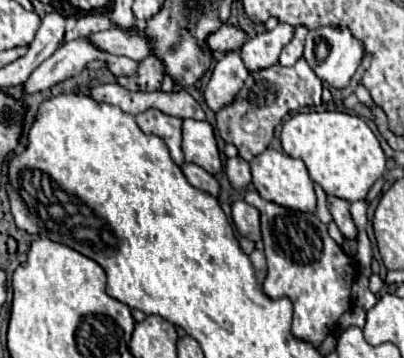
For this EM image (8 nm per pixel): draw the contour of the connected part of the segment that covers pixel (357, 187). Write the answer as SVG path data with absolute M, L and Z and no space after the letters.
M345 112L295 114L283 124L281 146L291 158L305 162L313 182L317 182L327 194L349 202L363 200L369 188L383 178L387 170L385 152L373 130L363 118Z

